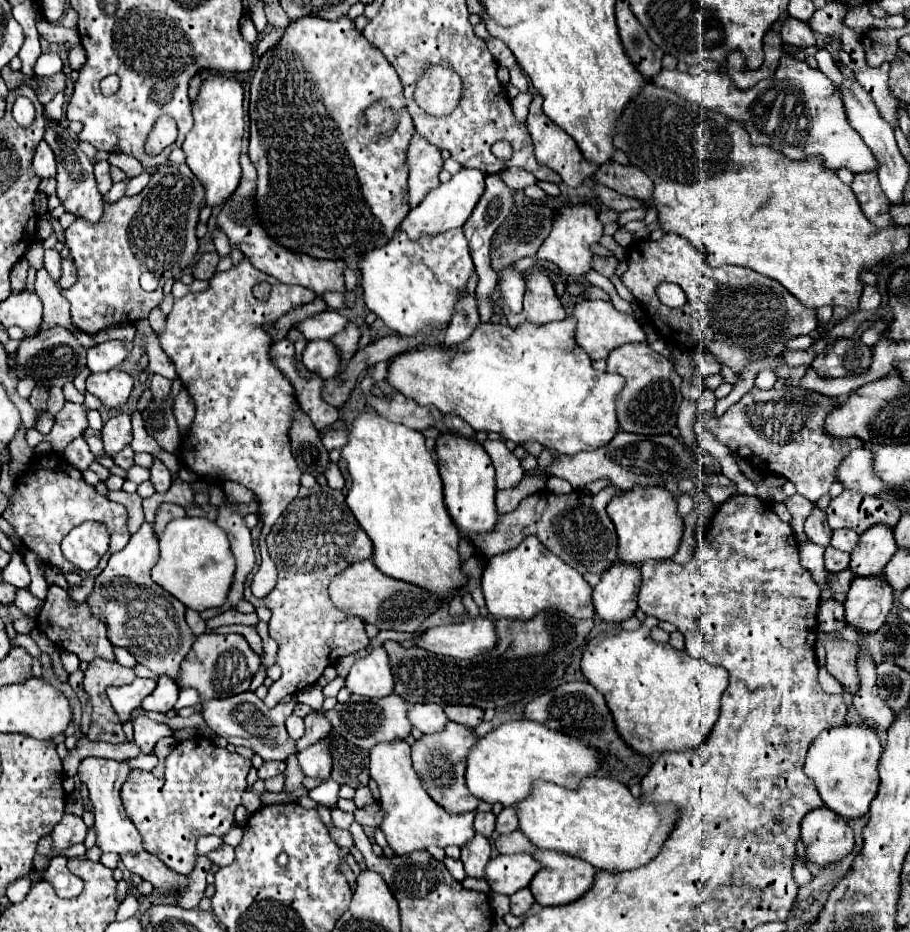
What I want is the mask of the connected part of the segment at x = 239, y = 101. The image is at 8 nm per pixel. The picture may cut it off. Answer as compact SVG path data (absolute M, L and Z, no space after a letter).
M212 75L202 81L196 101L192 103L194 127L182 145L186 163L204 183L206 205L222 205L240 181L240 149L244 135L244 89L236 77Z

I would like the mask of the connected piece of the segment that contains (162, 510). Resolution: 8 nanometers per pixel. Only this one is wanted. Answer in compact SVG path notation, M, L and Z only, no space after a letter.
M162 503L156 511L156 521L154 521L154 531L156 531L156 537L162 535L164 527L176 519L176 517L184 517L184 509L180 505L174 505L174 503Z

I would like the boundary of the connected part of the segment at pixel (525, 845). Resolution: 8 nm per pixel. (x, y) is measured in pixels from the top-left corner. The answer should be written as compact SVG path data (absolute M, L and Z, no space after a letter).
M522 831L500 835L494 845L496 845L498 853L522 853L522 851L528 853L532 849L532 843L528 843L528 839Z

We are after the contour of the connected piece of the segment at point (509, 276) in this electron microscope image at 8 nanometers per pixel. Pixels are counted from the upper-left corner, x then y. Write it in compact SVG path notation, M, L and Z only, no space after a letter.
M512 267L504 269L498 273L502 277L502 299L506 301L506 305L512 309L512 311L520 311L522 309L522 295L524 295L524 277L514 273Z

